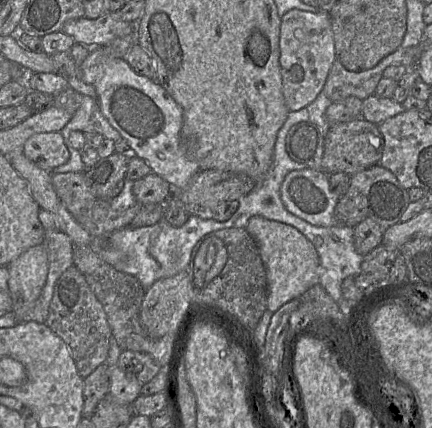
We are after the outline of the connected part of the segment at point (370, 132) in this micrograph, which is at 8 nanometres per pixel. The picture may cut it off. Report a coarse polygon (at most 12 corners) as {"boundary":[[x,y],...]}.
{"boundary":[[357,117],[332,124],[322,169],[350,176],[377,165],[378,125]]}

